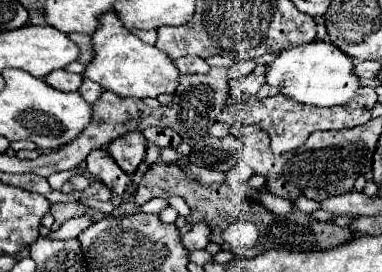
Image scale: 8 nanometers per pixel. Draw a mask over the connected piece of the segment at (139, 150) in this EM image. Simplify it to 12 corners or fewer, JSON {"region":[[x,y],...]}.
{"region":[[129,131],[107,151],[131,175],[145,159],[147,139]]}

